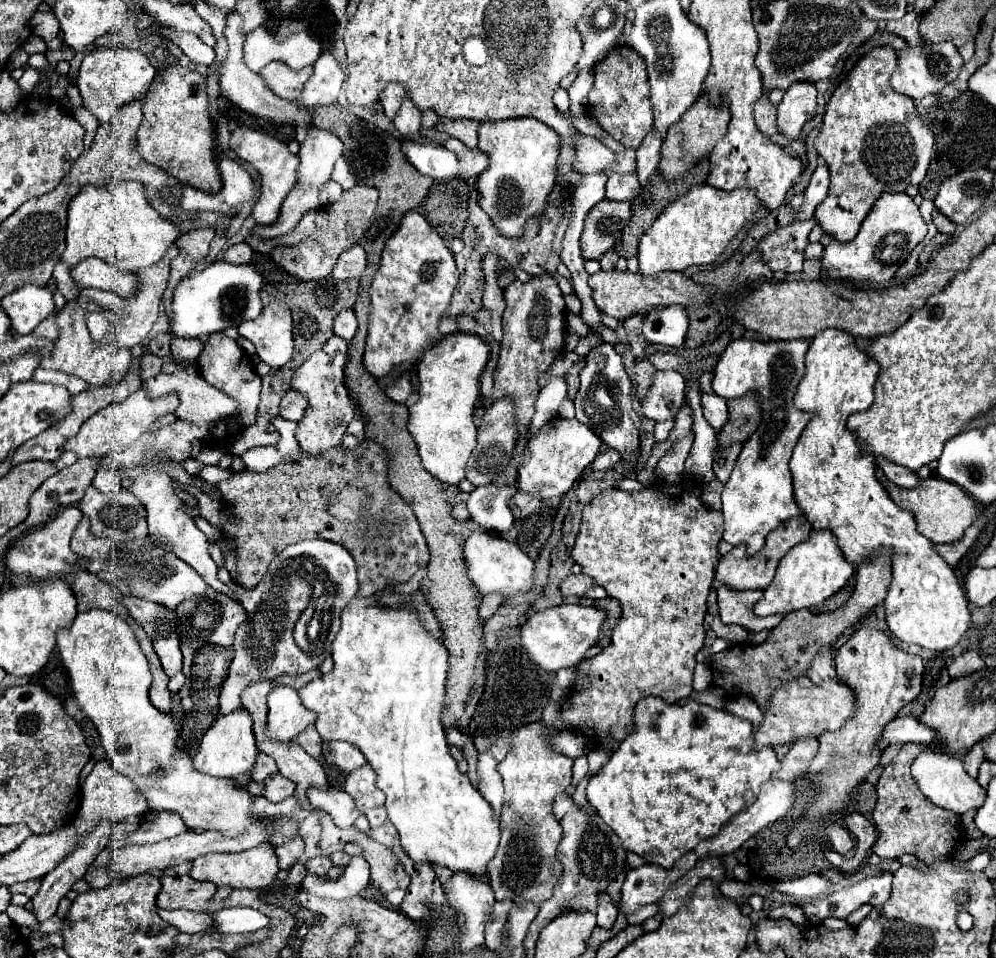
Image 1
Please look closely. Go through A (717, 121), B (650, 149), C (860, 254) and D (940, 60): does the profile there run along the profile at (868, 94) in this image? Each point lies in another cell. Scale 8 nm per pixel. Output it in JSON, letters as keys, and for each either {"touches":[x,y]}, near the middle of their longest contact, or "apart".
{"A":"apart","B":"apart","C":{"touches":[865,216]},"D":{"touches":[897,91]}}

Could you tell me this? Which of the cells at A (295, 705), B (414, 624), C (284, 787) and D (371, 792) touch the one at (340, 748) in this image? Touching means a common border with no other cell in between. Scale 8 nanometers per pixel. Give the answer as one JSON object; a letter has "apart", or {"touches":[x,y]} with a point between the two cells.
{"A":"apart","B":{"touches":[352,744]},"C":"apart","D":{"touches":[356,768]}}

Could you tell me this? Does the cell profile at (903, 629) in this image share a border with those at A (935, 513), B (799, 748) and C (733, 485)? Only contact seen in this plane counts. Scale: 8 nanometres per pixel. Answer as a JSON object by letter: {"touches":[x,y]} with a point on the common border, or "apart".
{"A":{"touches":[902,507]},"B":"apart","C":{"touches":[801,432]}}

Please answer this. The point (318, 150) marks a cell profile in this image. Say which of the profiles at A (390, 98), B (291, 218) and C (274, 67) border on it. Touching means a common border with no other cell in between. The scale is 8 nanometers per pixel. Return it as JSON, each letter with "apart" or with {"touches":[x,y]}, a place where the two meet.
{"A":"apart","B":{"touches":[302,187]},"C":"apart"}

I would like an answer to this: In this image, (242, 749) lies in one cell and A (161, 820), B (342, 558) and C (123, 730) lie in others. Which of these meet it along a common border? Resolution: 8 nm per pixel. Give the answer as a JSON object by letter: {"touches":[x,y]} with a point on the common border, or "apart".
{"A":"apart","B":{"touches":[230,711]},"C":{"touches":[207,773]}}

